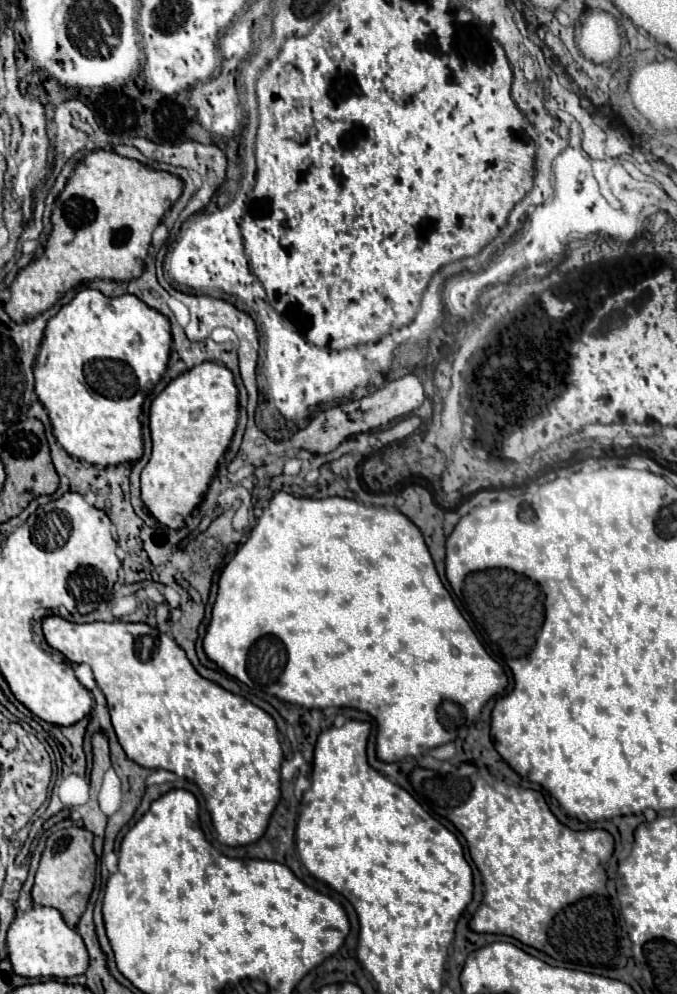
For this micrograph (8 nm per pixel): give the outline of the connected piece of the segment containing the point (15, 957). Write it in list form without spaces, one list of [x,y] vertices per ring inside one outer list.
[[[33,906],[27,912],[19,912],[7,930],[7,948],[13,970],[25,978],[71,978],[85,974],[89,968],[89,954],[79,932],[65,924],[63,916],[55,908]]]

